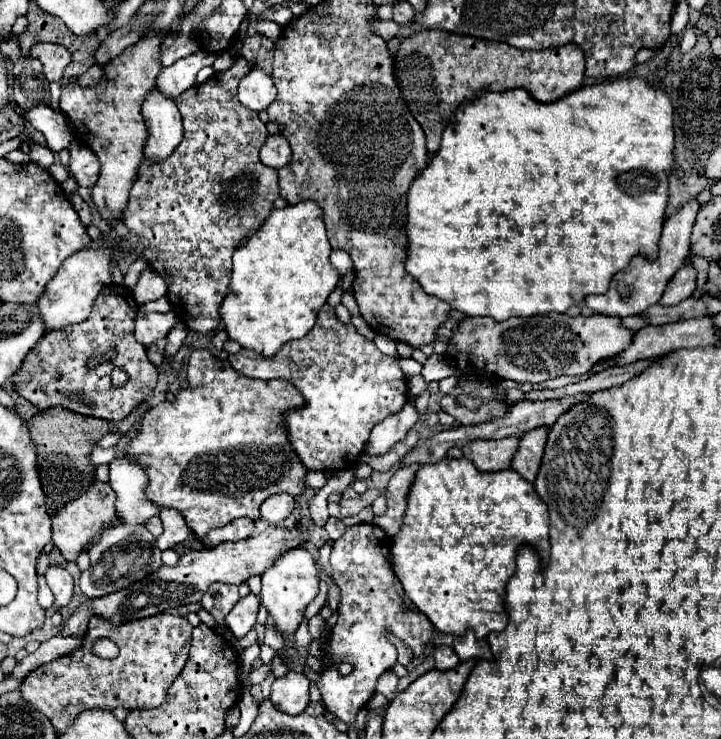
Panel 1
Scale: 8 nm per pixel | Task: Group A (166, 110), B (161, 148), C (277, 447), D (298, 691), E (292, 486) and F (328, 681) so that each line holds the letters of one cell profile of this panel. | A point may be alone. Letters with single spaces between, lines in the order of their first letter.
A B
C E
D
F

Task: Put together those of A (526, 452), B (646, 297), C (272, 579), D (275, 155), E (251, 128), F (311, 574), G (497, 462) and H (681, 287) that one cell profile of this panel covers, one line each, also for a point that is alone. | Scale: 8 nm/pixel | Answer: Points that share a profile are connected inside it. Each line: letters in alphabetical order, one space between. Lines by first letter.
A
B
C F
D
E
G
H

